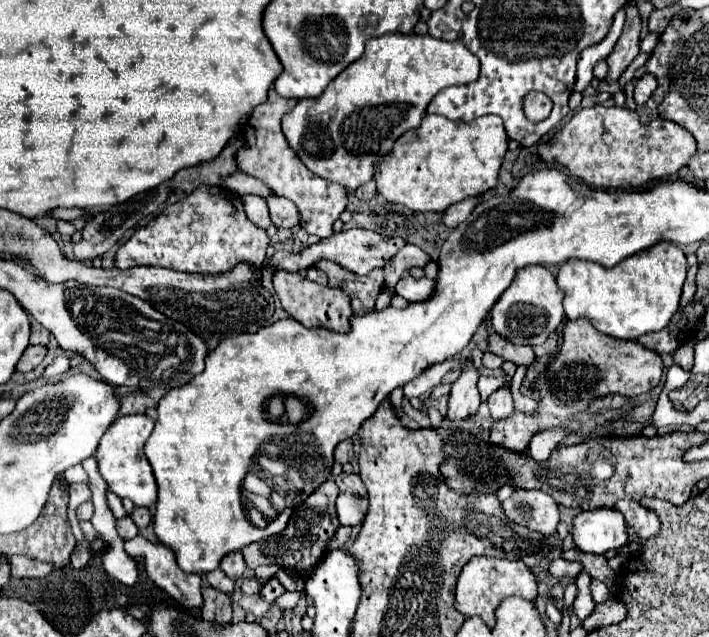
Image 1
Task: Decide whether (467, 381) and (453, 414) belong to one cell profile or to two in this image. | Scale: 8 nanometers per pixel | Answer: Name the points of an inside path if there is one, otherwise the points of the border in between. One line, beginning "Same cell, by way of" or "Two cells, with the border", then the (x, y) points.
Same cell, by way of (460, 398)

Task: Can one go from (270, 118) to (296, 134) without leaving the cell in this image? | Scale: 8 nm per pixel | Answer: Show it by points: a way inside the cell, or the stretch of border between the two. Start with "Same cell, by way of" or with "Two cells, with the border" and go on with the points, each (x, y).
Two cells, with the border (299, 100), (296, 106), (283, 116), (281, 122), (282, 133), (286, 136), (288, 145), (298, 154), (300, 161), (312, 173), (326, 180)

